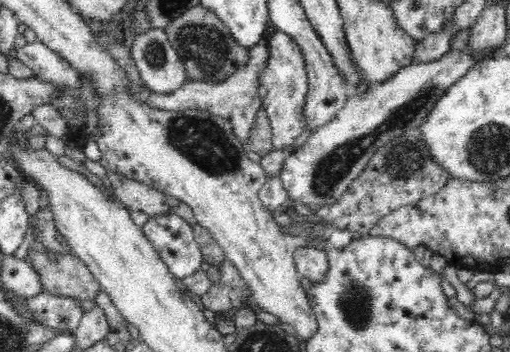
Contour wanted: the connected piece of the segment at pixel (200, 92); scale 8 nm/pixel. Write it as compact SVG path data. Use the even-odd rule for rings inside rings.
M270 20L269 26L267 26L267 32L265 33L266 38L263 38L257 46L253 46L253 48L248 51L249 58L239 70L236 70L231 76L228 76L227 79L221 82L211 83L187 79L183 83L183 86L167 94L159 94L157 91L153 91L147 86L145 88L145 84L144 86L137 86L137 84L129 83L126 86L126 92L135 100L138 100L139 103L157 110L179 112L194 109L208 111L214 116L228 118L229 121L232 122L233 132L242 141L246 141L253 128L257 112L262 108L261 97L259 97L259 78L263 76L265 66L267 66L267 62L269 62L269 40L273 40L273 36L275 36L278 31L275 22Z

